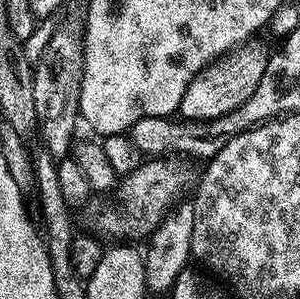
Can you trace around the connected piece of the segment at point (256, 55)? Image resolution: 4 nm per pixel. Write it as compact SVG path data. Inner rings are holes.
M242 43L233 54L210 64L190 81L183 93L183 101L179 101L177 106L182 120L190 123L209 123L212 119L218 119L239 109L239 105L243 105L243 101L247 101L247 97L255 93L255 85L259 85L259 77L263 77L263 69L267 69L269 60L269 55L263 53L256 43Z

